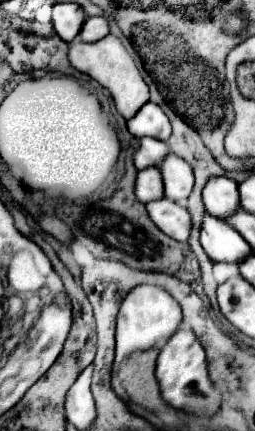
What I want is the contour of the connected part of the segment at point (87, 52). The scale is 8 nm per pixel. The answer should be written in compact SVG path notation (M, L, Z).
M108 34L106 38L102 38L98 42L92 42L92 44L76 40L76 42L70 44L68 58L70 58L70 64L76 70L88 74L90 78L94 78L96 82L100 82L104 88L110 90L118 114L124 116L126 120L130 120L150 100L150 92L148 92L146 82L142 80L132 56L126 52L126 48L122 46L122 42L116 36Z

